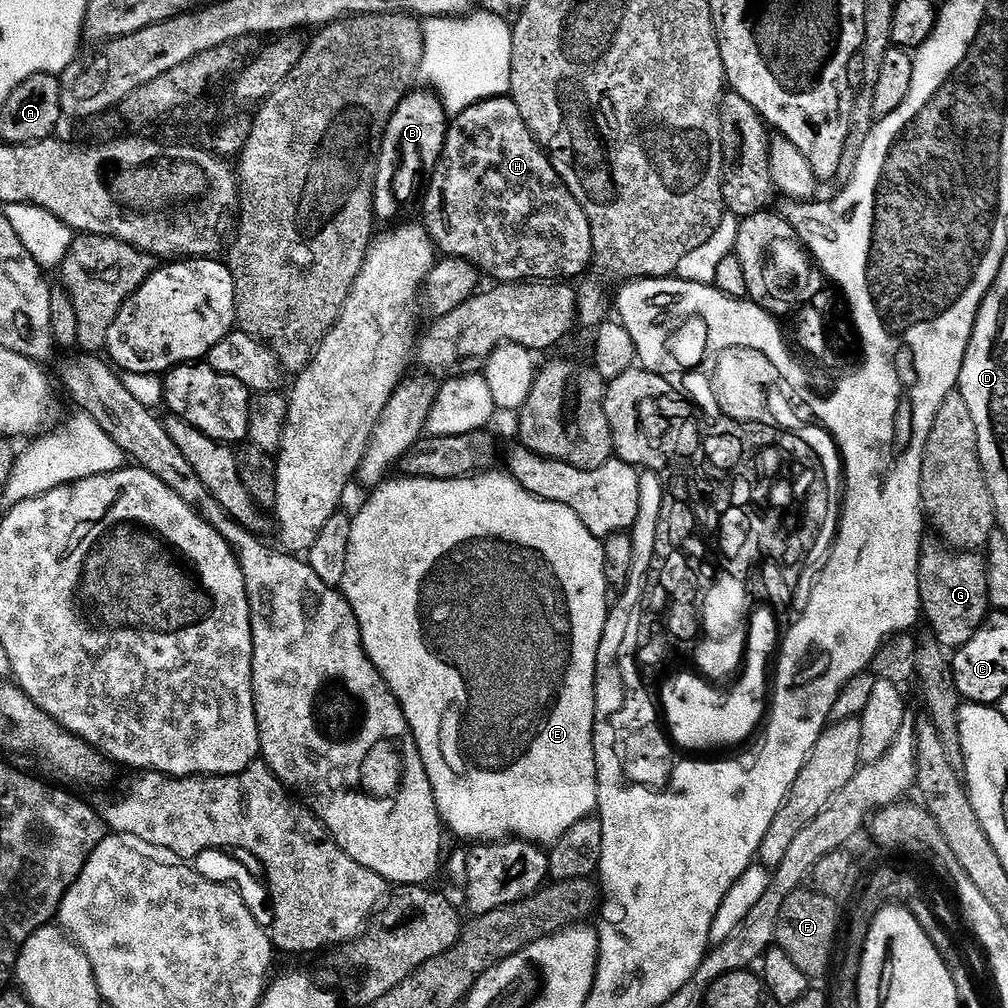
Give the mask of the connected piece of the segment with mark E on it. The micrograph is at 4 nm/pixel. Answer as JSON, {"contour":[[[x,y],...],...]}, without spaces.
{"contour":[[[484,470],[479,474],[469,476],[458,476],[452,480],[436,480],[433,477],[426,476],[409,476],[407,478],[389,479],[387,482],[379,485],[371,493],[372,496],[360,508],[360,513],[356,517],[351,517],[350,527],[348,530],[348,548],[344,555],[344,577],[340,579],[339,587],[342,589],[342,595],[348,600],[348,605],[354,610],[358,618],[358,626],[362,634],[362,642],[370,662],[382,674],[382,678],[387,682],[388,688],[396,695],[396,702],[404,711],[404,717],[408,723],[408,729],[412,731],[412,736],[416,740],[416,748],[420,752],[420,757],[424,763],[424,769],[428,775],[428,781],[432,787],[432,793],[436,799],[436,808],[440,812],[440,818],[445,829],[448,828],[456,836],[469,836],[472,842],[480,842],[485,838],[523,838],[529,842],[541,842],[549,836],[555,838],[566,834],[570,826],[574,826],[580,820],[587,820],[597,811],[596,806],[596,755],[592,749],[592,729],[594,727],[594,709],[595,709],[595,676],[596,676],[596,654],[599,648],[599,639],[603,634],[603,627],[606,626],[607,616],[610,611],[610,601],[608,595],[610,589],[606,582],[604,573],[604,546],[603,543],[586,530],[586,526],[566,506],[558,502],[549,500],[540,500],[536,496],[530,495],[523,486],[511,476],[503,471]]]}

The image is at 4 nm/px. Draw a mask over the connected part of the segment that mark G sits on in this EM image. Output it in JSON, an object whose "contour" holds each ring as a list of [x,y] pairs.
{"contour":[[[925,547],[920,553],[920,607],[927,627],[945,650],[961,648],[982,626],[990,611],[986,590],[986,560],[972,550]]]}

